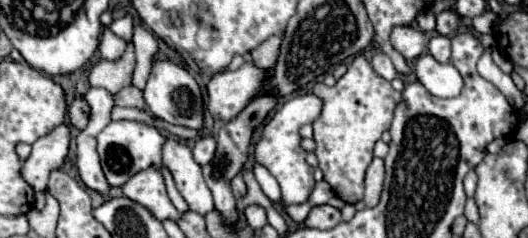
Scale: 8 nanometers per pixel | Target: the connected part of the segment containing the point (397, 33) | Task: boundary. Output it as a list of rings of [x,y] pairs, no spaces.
[[[397,26],[391,32],[391,44],[397,52],[403,54],[407,62],[417,60],[427,46],[425,34],[421,30],[415,30],[413,26]]]

